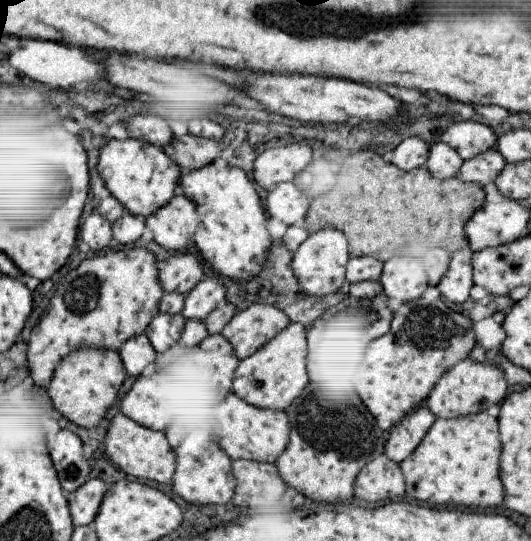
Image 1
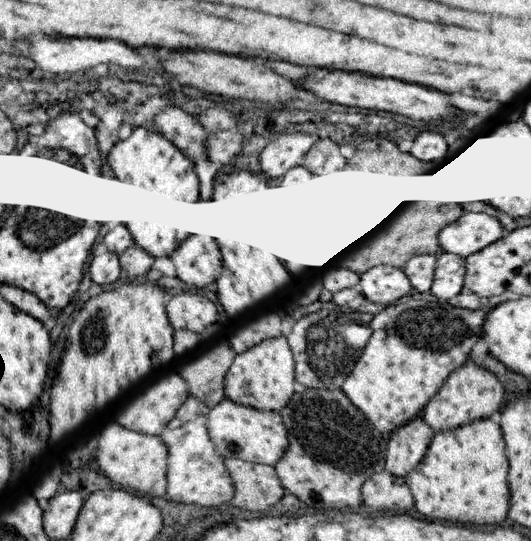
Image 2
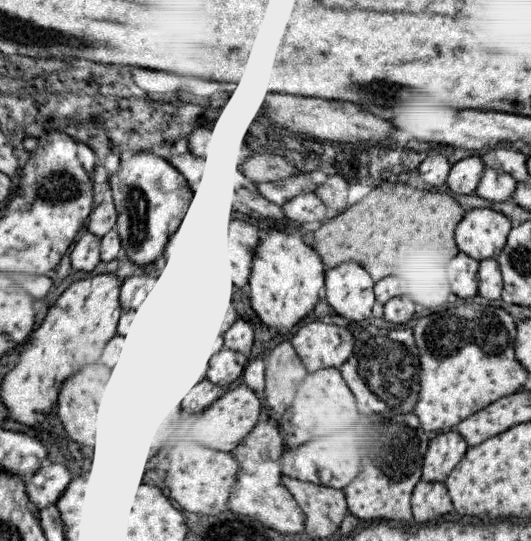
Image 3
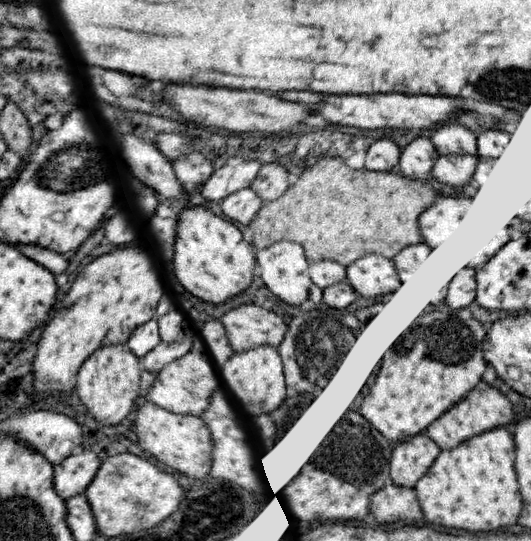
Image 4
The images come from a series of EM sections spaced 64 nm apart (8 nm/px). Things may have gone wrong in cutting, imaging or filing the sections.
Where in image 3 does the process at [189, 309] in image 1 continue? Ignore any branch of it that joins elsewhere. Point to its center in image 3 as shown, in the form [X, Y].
[240, 338]

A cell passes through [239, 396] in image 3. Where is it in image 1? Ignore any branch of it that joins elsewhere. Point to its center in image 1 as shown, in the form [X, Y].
[153, 402]

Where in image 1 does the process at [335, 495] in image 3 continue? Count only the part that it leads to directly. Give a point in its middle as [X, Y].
[259, 485]

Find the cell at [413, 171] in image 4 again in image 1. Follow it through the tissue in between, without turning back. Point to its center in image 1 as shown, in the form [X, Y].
[443, 162]

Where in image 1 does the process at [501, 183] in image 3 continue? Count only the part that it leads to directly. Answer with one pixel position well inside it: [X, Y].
[484, 169]

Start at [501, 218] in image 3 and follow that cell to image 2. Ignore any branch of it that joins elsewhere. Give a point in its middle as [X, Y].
[474, 232]

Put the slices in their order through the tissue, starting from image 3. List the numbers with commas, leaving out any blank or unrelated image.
3, 4, 2, 1

